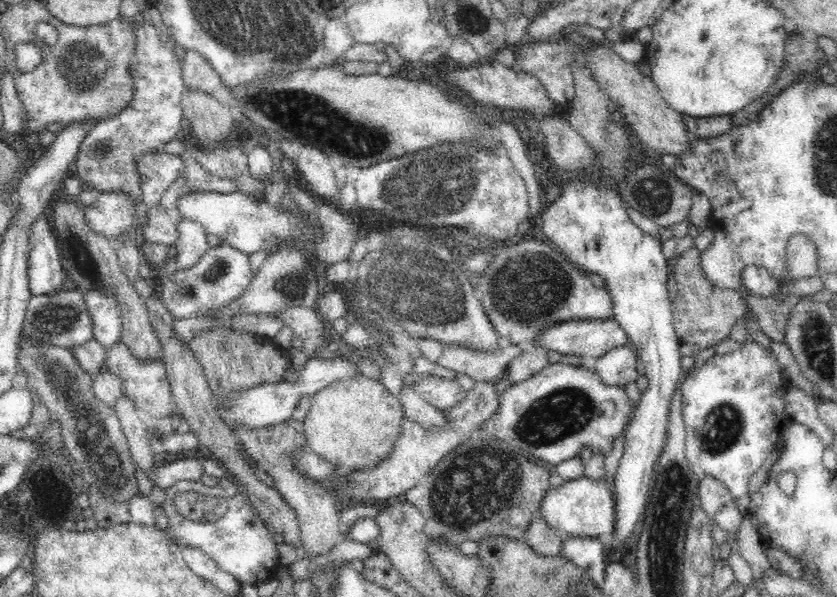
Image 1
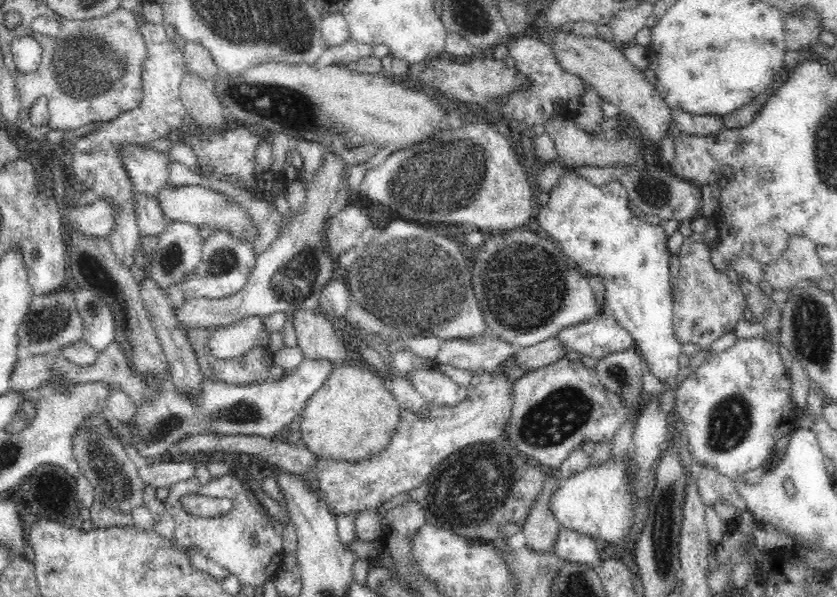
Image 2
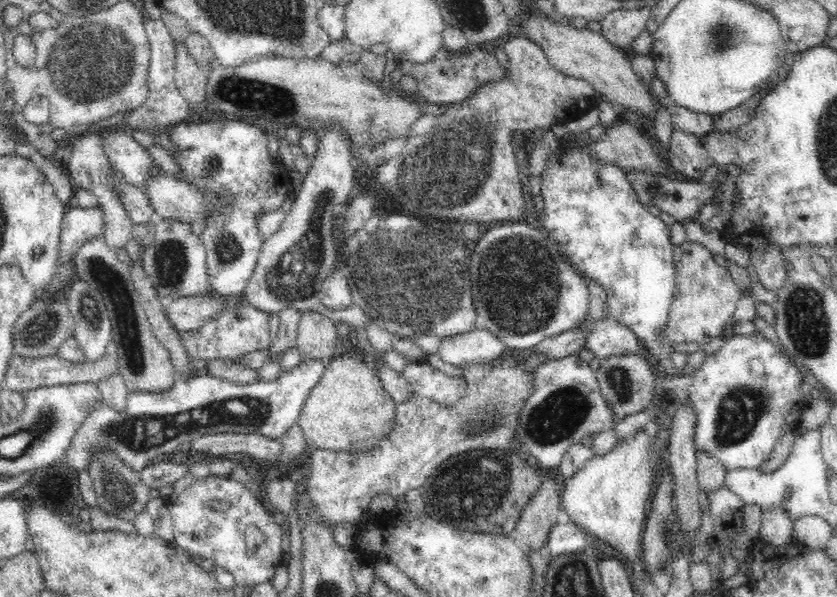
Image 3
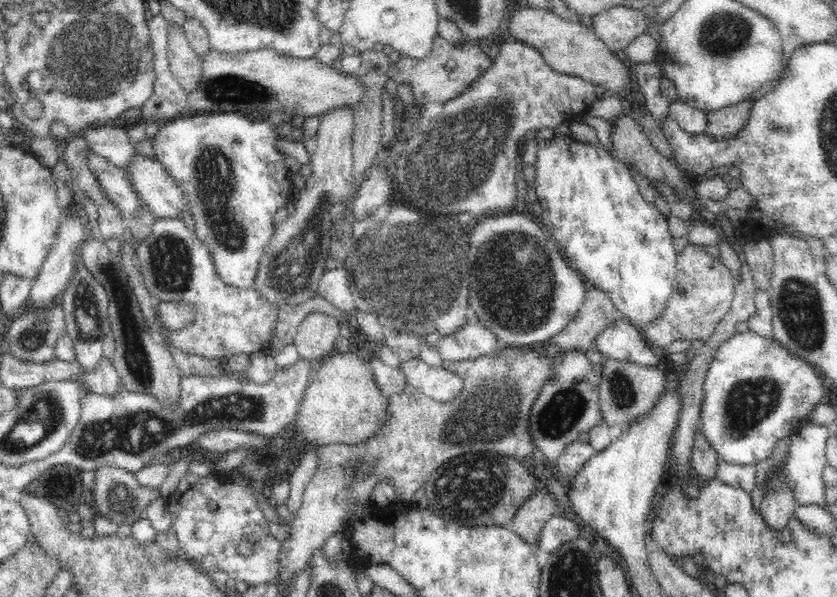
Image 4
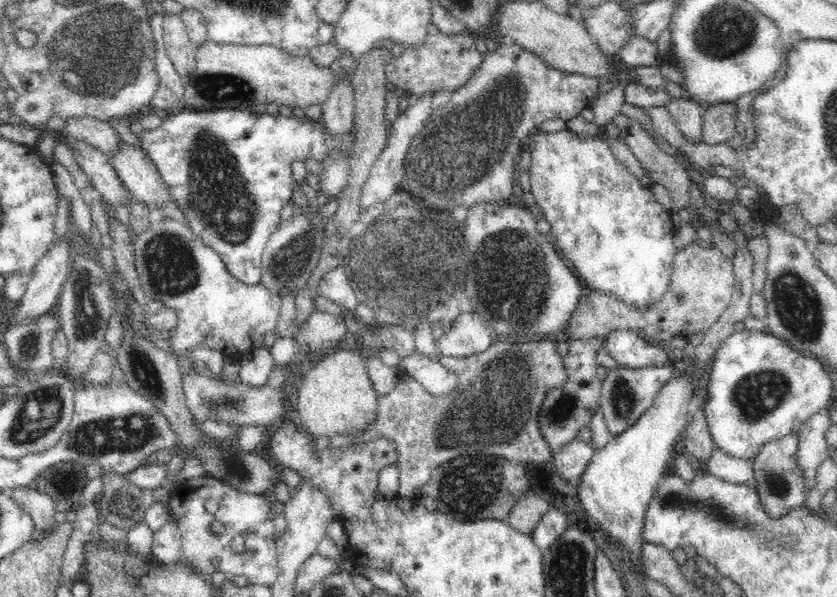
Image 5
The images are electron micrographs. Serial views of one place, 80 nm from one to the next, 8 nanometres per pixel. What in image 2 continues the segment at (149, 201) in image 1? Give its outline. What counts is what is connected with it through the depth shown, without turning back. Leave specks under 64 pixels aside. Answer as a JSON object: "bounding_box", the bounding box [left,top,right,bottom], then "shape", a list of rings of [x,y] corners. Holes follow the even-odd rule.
{"bounding_box":[121,144,168,196],"shape":[[[127,144],[121,147],[122,165],[137,192],[146,196],[156,194],[168,184],[168,153],[154,151],[139,144]]]}

